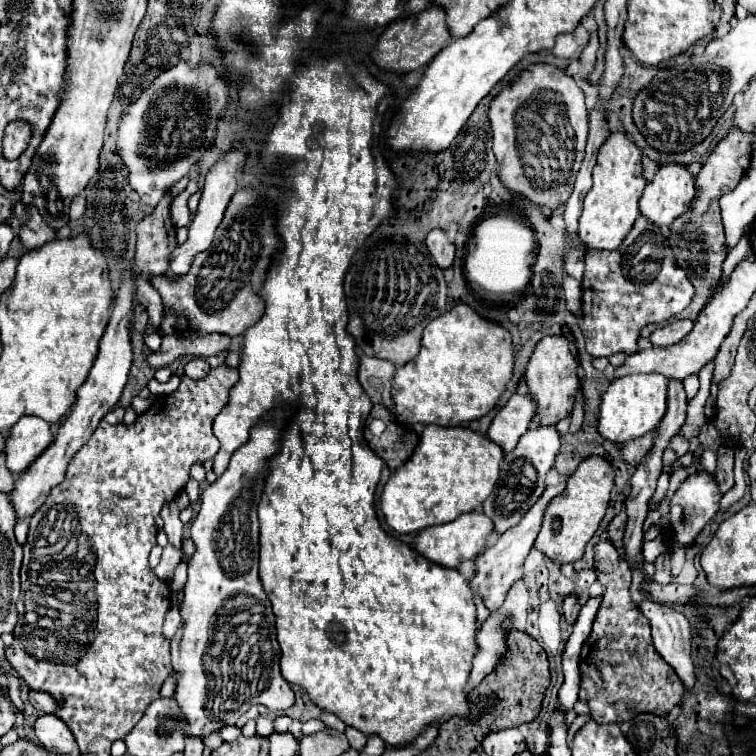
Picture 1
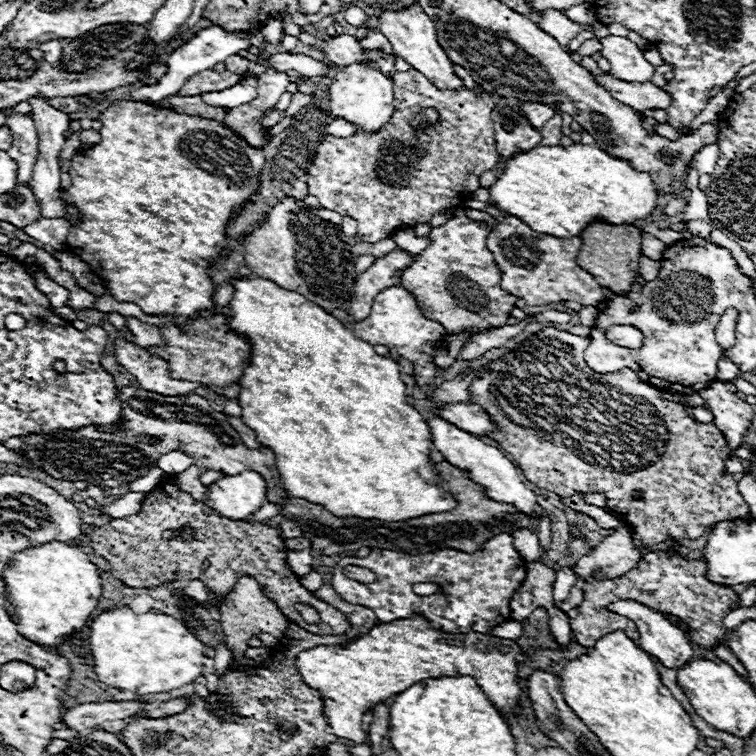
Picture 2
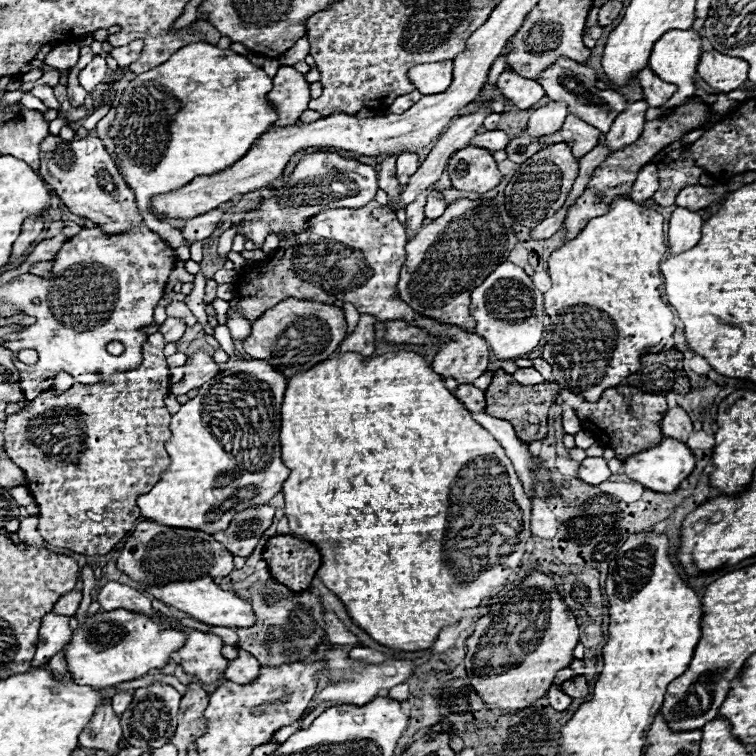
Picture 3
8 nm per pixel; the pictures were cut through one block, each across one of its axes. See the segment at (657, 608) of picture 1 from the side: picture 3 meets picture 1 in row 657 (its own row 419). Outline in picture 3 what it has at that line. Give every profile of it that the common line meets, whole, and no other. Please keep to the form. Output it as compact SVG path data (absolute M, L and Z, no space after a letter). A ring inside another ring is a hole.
M680 406L668 408L668 412L664 414L660 426L662 426L662 434L664 436L676 438L680 442L686 442L690 432L692 432L692 420L688 418L684 408L680 408Z

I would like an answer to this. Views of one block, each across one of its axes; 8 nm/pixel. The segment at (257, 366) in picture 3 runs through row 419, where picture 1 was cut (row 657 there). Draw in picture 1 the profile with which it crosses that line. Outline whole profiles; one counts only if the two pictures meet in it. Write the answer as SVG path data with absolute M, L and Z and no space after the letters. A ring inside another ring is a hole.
M260 422L260 424L256 424L256 428L252 428L252 436L250 436L248 444L240 446L232 454L226 472L214 484L204 488L204 492L200 496L200 510L198 510L198 514L192 520L192 526L190 526L190 534L192 534L192 540L196 544L196 552L188 560L188 582L184 586L184 600L180 604L182 624L180 624L178 632L172 638L172 666L174 666L174 670L180 672L180 680L178 680L174 698L178 700L182 712L186 716L186 720L188 720L188 726L184 728L184 734L188 734L188 736L208 736L210 732L214 732L214 730L218 730L218 728L222 728L226 724L234 724L254 704L262 704L262 706L270 708L272 712L284 712L286 708L290 708L294 704L294 690L292 690L290 682L282 676L280 664L278 664L280 662L280 646L278 646L278 640L276 640L274 612L272 612L270 600L268 600L268 596L266 596L266 592L262 588L262 582L258 578L258 516L256 516L256 508L258 508L258 502L260 502L260 492L262 492L262 482L264 482L262 476L266 474L264 460L278 452L278 440L276 440L278 434L280 434L280 422L274 422L274 424Z

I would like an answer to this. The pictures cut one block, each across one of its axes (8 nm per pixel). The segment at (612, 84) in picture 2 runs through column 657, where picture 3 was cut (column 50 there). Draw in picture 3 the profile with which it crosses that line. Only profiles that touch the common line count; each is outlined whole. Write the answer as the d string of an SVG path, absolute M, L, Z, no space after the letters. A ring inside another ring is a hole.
M42 84L42 86L32 88L30 92L32 92L36 98L40 98L48 108L52 108L52 110L58 110L58 108L60 108L60 102L56 100L56 96L54 96L54 88L52 88L52 86Z

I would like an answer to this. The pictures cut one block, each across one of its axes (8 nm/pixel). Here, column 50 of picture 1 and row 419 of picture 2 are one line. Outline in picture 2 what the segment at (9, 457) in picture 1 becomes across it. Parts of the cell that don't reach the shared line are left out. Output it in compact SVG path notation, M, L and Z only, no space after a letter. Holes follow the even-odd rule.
M434 416L428 422L428 426L432 432L434 448L444 454L446 462L464 470L472 482L480 484L484 488L484 492L488 492L488 498L492 498L496 502L504 502L504 504L514 504L518 512L524 512L536 520L542 518L542 514L538 512L540 506L536 502L536 494L526 484L522 484L522 480L518 476L518 468L498 448L484 444L478 436L460 430L454 424L448 424L446 420L442 420L438 416Z

